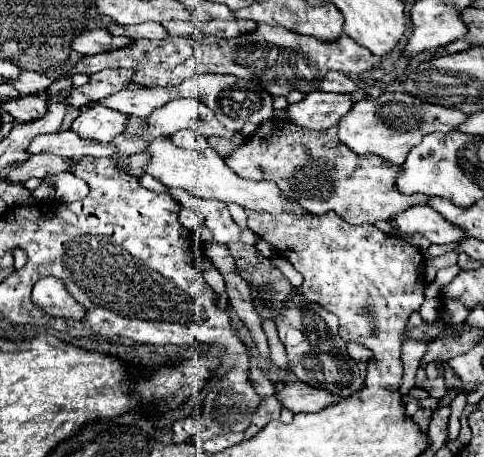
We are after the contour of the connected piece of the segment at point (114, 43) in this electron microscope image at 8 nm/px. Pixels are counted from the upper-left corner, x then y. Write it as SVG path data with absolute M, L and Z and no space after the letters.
M95 29L75 37L75 41L71 43L71 49L77 51L79 55L93 55L93 53L127 47L129 43L131 43L129 37L113 37L107 29Z

